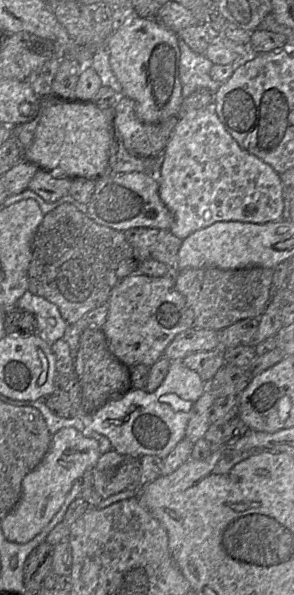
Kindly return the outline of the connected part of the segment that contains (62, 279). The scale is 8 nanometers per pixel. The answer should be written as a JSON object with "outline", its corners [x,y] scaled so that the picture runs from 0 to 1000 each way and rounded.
{"outline":[[[207,343],[146,363],[109,408],[95,452],[95,487],[187,511],[231,545],[252,545],[310,521],[364,509],[384,484],[425,466],[473,459],[480,437],[422,390],[340,378],[245,343]]]}

